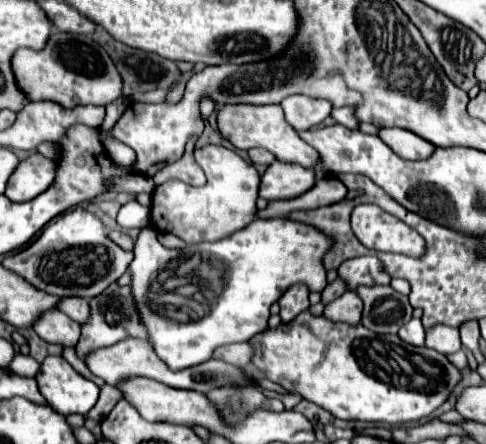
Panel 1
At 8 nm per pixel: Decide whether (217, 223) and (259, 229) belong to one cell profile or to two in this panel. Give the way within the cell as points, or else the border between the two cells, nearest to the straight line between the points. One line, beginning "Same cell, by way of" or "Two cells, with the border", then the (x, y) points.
Two cells, with the border (186, 244), (194, 245), (200, 242), (220, 241), (236, 233), (239, 229), (244, 229), (256, 218)

